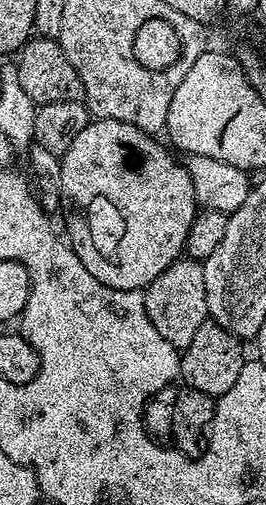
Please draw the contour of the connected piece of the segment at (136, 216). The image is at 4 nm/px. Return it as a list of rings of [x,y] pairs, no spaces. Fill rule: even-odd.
[[[93,118],[86,125],[86,129],[82,129],[82,133],[78,133],[78,137],[74,137],[74,145],[70,145],[70,149],[66,149],[66,153],[60,160],[62,203],[66,209],[68,206],[68,212],[64,215],[64,223],[68,226],[68,235],[66,234],[67,242],[71,244],[74,249],[78,261],[82,261],[82,265],[86,265],[86,273],[90,277],[102,281],[102,285],[106,285],[110,289],[138,291],[148,287],[154,281],[154,277],[158,277],[158,273],[162,273],[171,263],[176,262],[177,259],[185,254],[190,227],[198,214],[194,181],[190,179],[187,166],[185,166],[181,160],[179,163],[179,161],[175,159],[177,156],[173,154],[167,146],[164,148],[163,145],[159,143],[160,141],[157,136],[147,135],[142,129],[138,129],[126,121]]]

